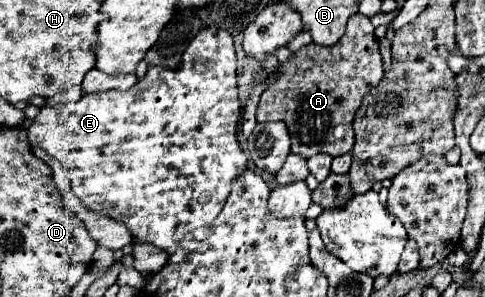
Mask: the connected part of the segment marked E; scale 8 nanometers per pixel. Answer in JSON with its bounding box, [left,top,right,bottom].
[27,26,247,254]

